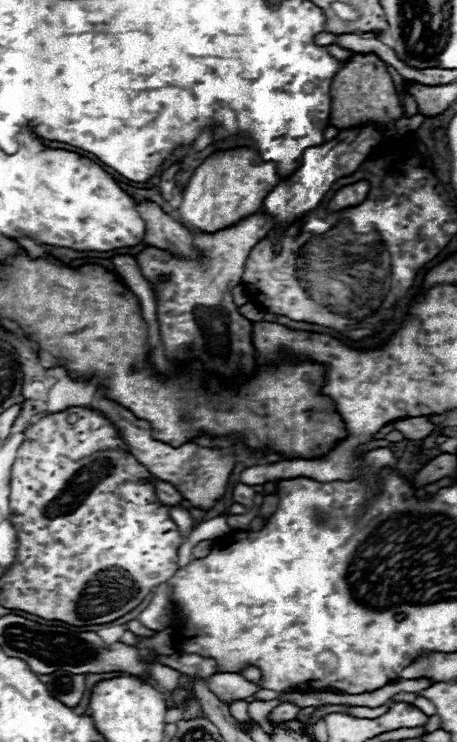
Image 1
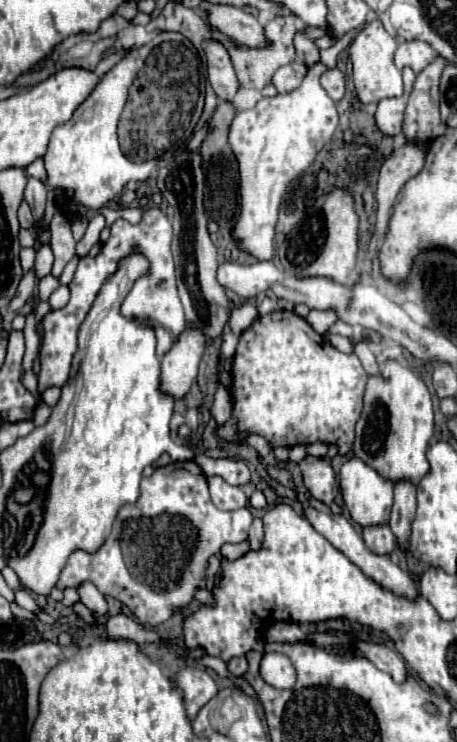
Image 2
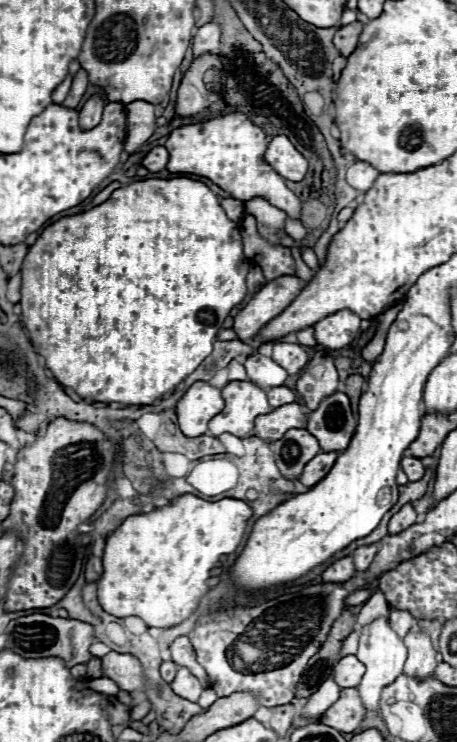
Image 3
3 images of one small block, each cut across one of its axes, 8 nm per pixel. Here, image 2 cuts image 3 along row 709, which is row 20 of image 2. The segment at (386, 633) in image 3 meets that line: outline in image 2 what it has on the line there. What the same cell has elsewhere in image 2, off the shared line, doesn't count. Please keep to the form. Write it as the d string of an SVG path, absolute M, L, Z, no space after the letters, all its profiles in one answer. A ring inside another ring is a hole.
M366 20L366 24L360 28L356 38L352 40L350 44L350 60L354 66L352 76L354 76L354 86L362 104L378 102L390 96L402 96L402 72L394 64L396 46L398 42L384 30L382 22L378 20Z

